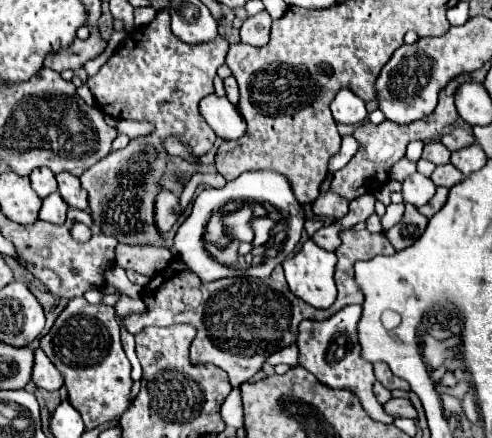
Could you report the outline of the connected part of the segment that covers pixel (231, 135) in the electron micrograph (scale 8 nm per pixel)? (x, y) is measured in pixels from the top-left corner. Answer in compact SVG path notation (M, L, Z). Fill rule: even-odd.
M205 96L199 104L203 118L215 130L215 134L223 140L237 140L245 134L245 120L239 110L221 96Z

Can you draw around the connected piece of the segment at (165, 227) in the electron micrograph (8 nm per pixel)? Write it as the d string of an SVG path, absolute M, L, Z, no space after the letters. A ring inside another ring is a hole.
M159 192L155 198L155 228L165 234L173 228L173 224L179 220L177 216L177 202L179 198L171 192Z

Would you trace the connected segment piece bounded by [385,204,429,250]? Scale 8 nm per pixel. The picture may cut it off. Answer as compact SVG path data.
M405 204L405 214L403 214L401 222L397 222L393 228L389 228L385 232L385 236L389 238L389 242L393 244L395 250L403 250L417 242L417 238L425 232L427 222L429 220L423 214L419 214L419 210L415 206Z

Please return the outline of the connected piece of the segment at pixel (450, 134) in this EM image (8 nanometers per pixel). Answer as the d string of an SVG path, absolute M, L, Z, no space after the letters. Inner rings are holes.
M453 128L453 130L447 130L443 136L441 136L441 142L453 152L453 150L461 150L461 148L467 148L475 142L473 134L469 130L463 130L463 128Z

